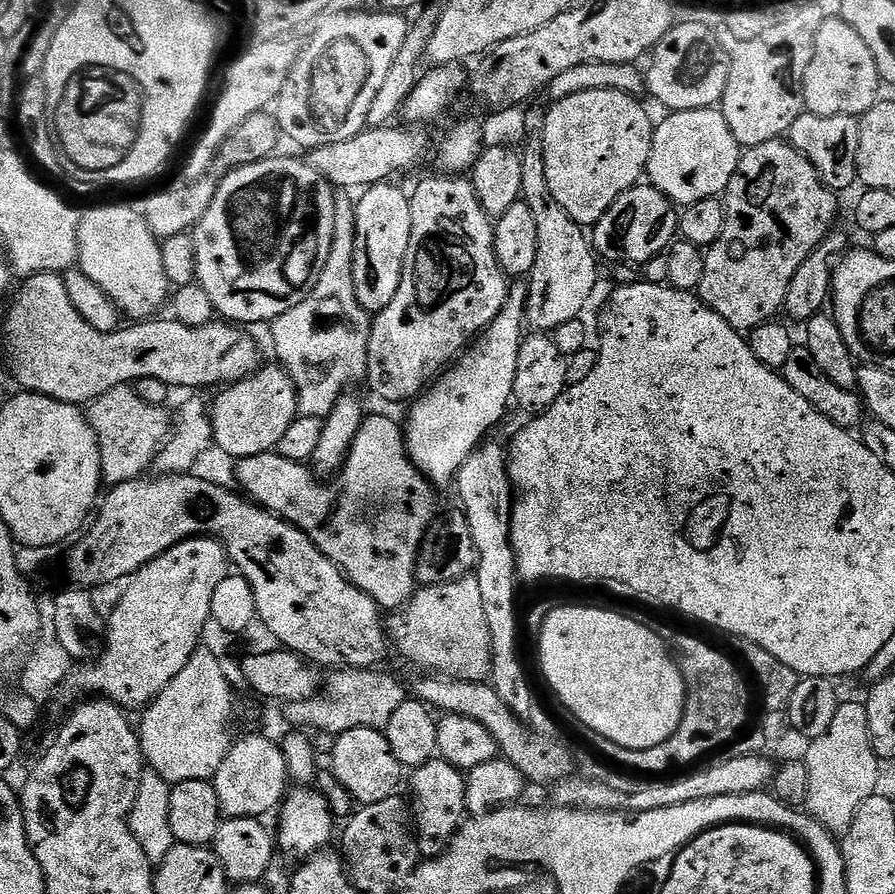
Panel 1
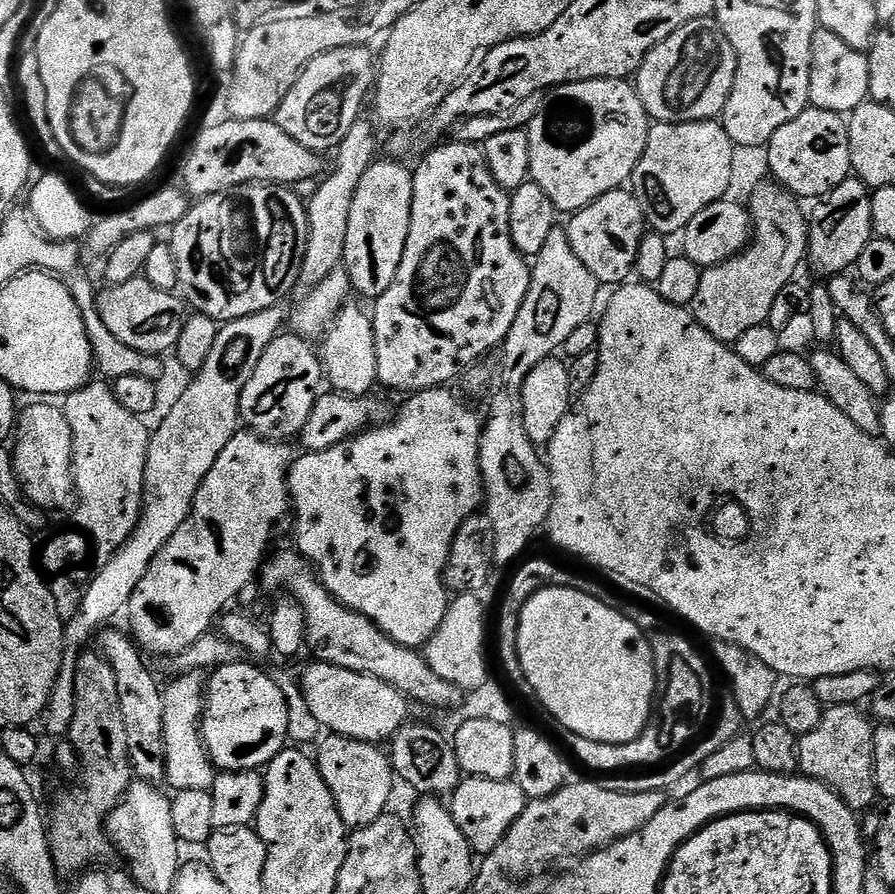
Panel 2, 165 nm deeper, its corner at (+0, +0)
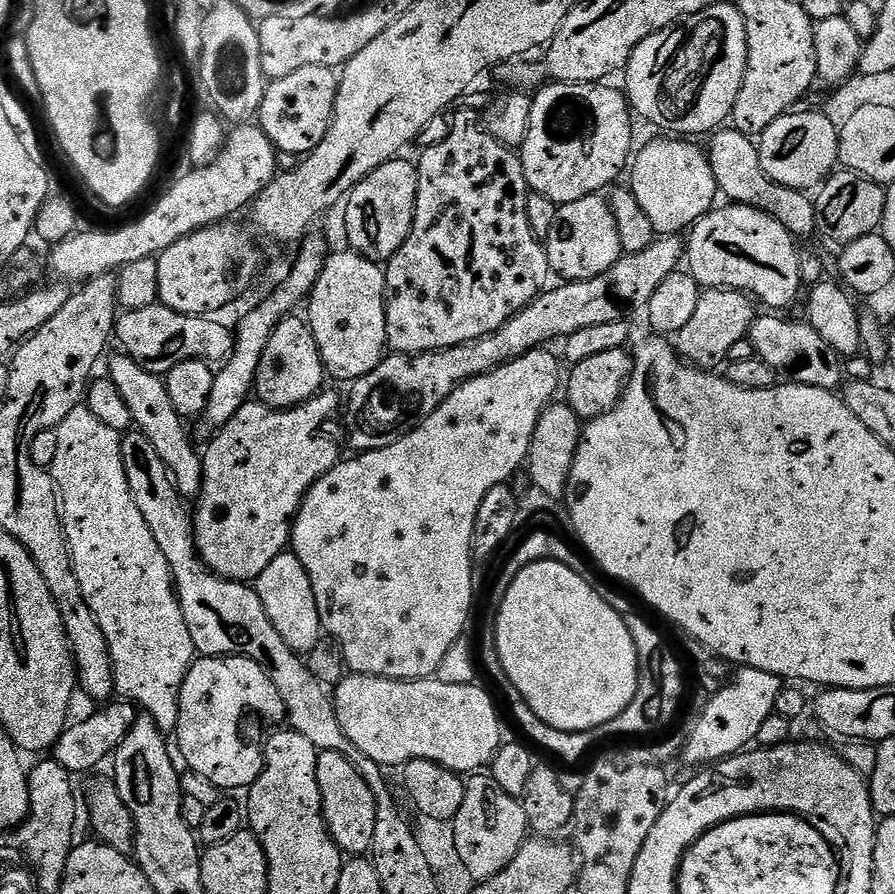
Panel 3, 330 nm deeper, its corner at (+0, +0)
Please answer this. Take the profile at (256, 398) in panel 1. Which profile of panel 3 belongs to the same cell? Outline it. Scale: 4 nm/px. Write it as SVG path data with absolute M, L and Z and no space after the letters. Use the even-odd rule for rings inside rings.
M293 314L276 327L270 334L270 342L266 342L266 350L262 354L262 362L256 375L255 395L259 403L269 408L294 408L304 404L325 387L326 373L324 363L318 350L318 342L314 342L314 334L308 327L307 319Z

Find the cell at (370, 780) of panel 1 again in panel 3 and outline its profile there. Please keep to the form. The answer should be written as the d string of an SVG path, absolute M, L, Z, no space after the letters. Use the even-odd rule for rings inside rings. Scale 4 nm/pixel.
M338 752L319 753L317 778L322 794L324 820L328 824L332 837L336 839L337 844L345 853L367 853L372 847L374 838L377 793L370 790L365 779L351 764L350 758Z

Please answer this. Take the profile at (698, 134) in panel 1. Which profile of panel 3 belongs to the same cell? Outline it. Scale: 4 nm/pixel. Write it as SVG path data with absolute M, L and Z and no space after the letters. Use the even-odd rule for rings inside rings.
M688 138L664 139L668 140L652 140L641 152L639 149L635 153L630 168L630 191L638 198L638 206L646 210L646 218L650 218L650 226L654 226L656 233L675 236L691 229L712 211L718 189L708 153L701 145L700 148L696 145L699 143Z

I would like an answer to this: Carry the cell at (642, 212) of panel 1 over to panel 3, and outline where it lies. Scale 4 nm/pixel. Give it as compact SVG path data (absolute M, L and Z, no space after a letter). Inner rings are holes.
M597 194L559 205L554 230L550 230L550 238L546 242L546 251L549 269L555 275L557 272L561 281L589 280L598 278L598 274L606 274L606 270L610 270L625 255L611 203Z

